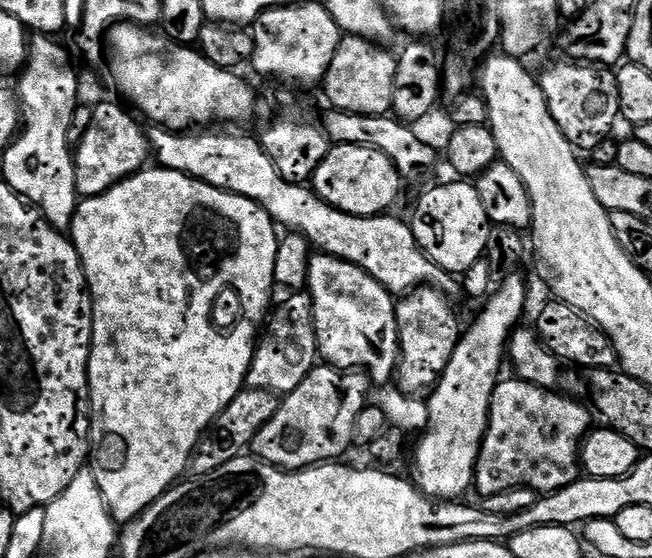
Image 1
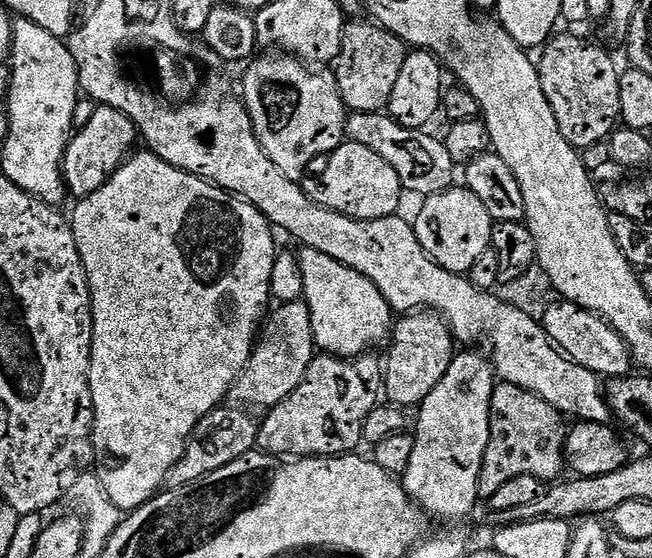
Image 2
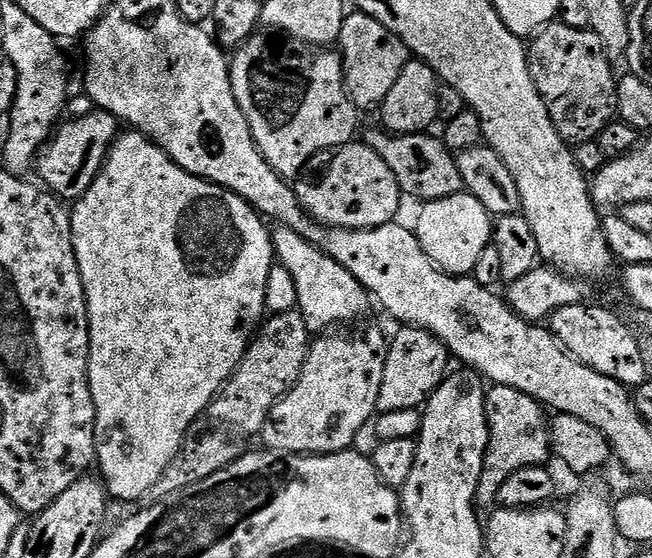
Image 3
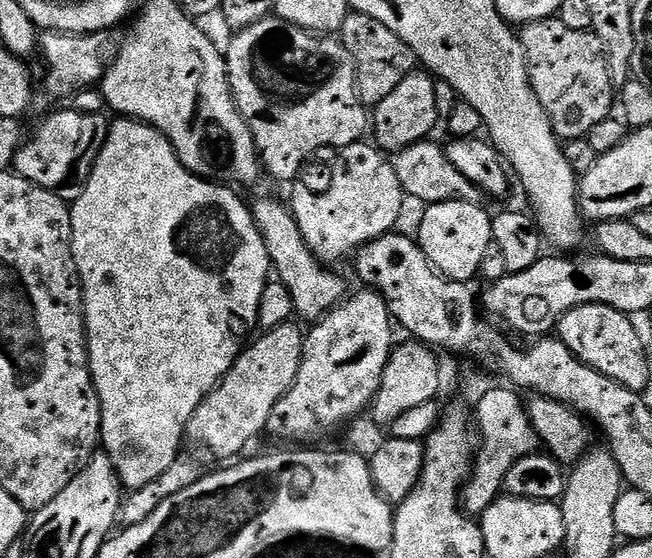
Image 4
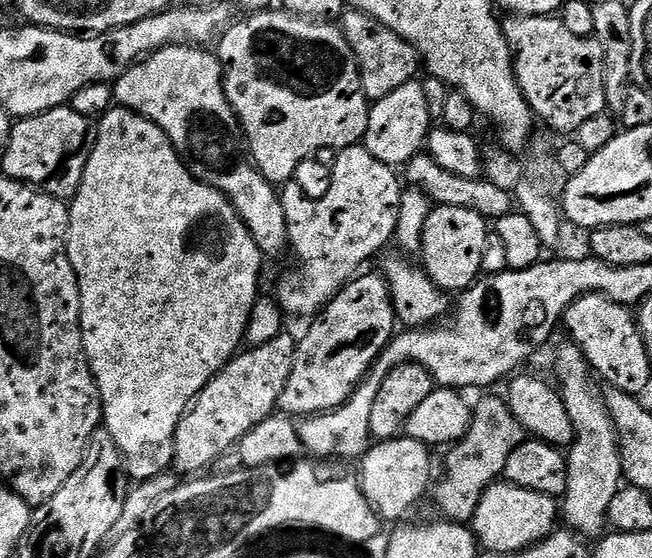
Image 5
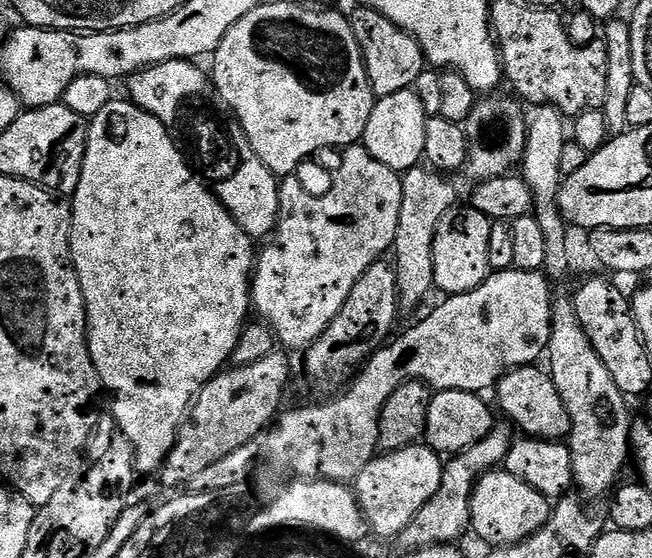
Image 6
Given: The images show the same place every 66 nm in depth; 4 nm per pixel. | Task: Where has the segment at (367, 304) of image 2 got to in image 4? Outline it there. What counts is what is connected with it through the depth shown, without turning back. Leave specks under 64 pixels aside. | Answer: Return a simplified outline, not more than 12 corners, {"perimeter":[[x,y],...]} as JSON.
{"perimeter":[[251,201],[279,283],[315,322],[345,299],[344,280],[304,245],[291,211]]}

